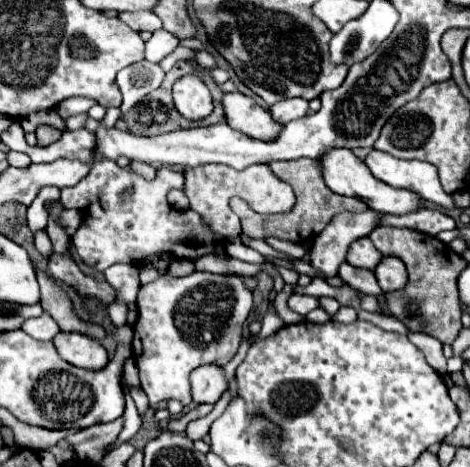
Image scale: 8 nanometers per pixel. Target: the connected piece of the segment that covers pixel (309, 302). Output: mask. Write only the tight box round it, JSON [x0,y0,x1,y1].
[288,295,320,315]

